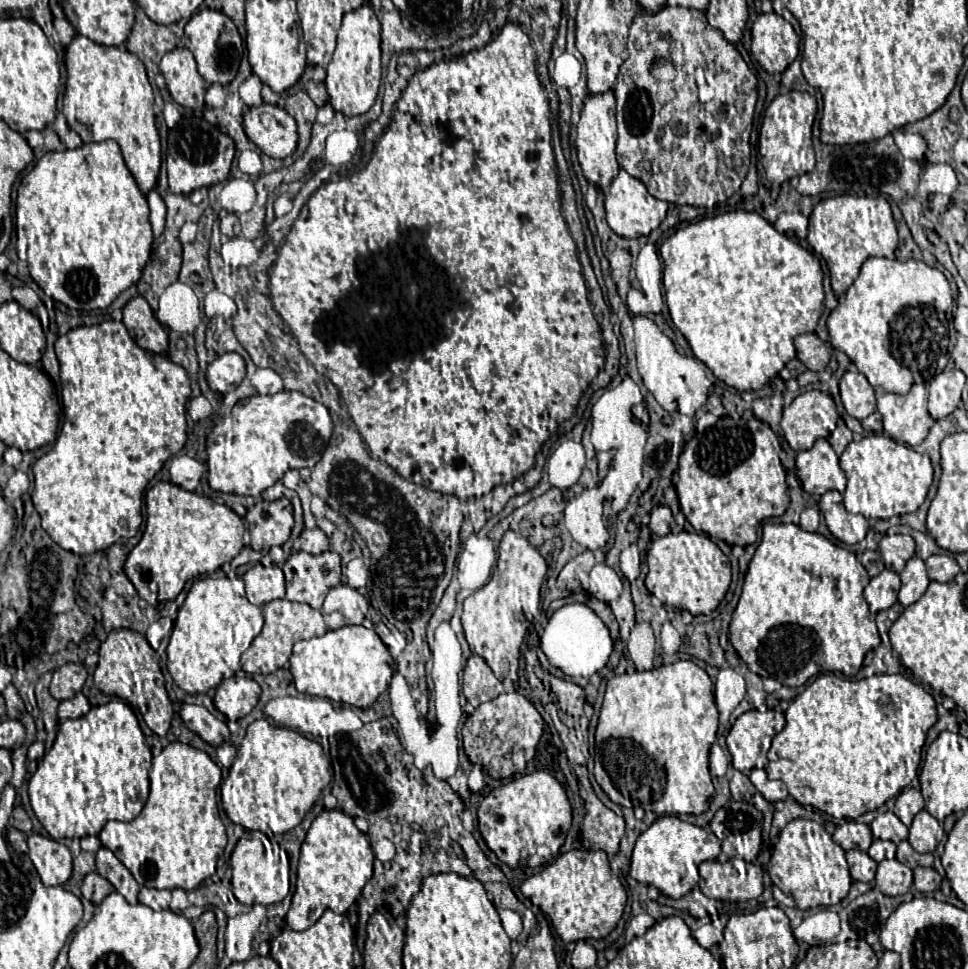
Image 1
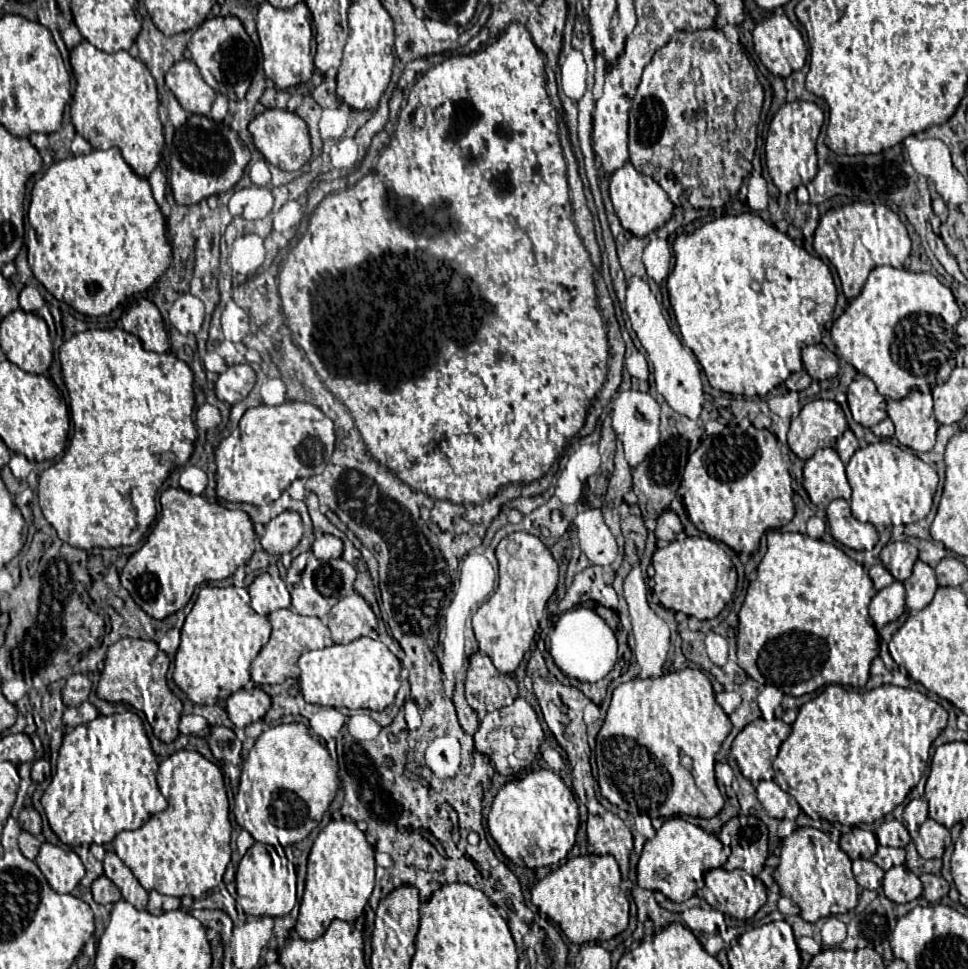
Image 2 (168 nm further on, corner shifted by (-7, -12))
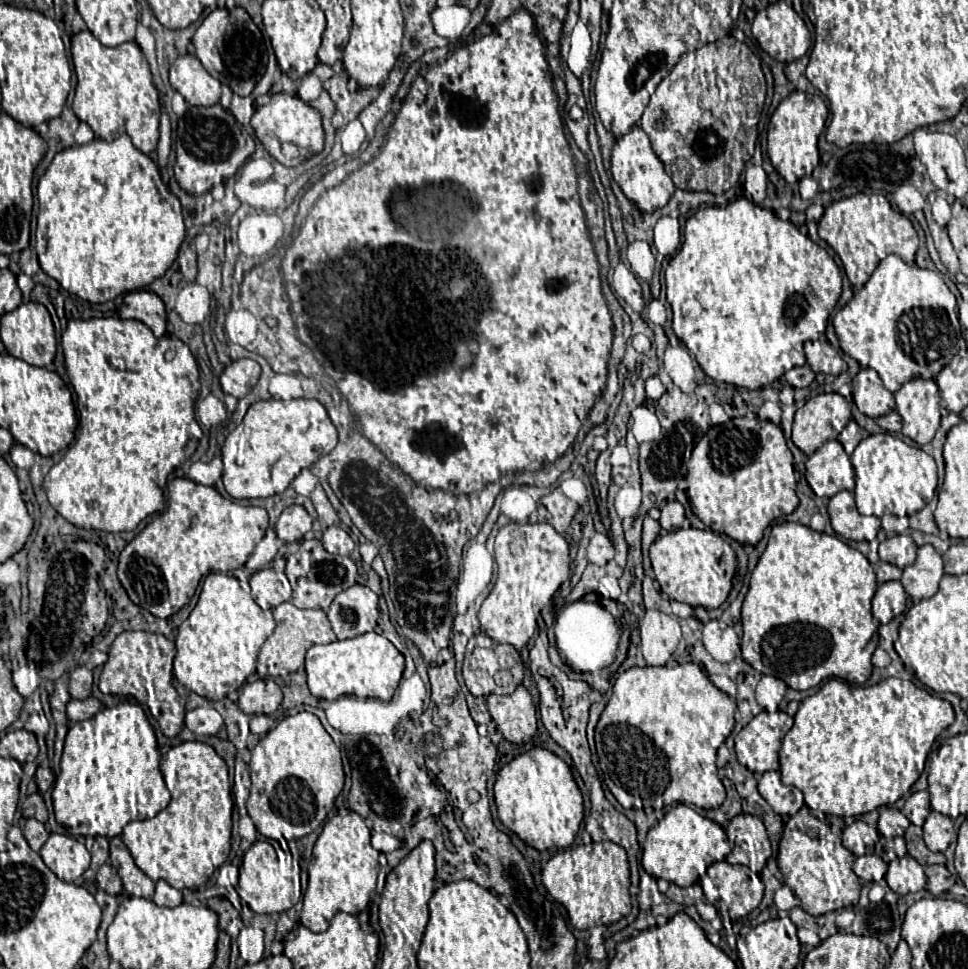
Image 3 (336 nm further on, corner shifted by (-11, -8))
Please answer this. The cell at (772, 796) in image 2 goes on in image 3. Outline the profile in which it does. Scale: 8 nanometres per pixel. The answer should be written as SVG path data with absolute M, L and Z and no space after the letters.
M779 771L763 773L759 781L759 793L763 793L763 799L773 807L775 813L783 817L793 817L805 805L799 789L781 783Z

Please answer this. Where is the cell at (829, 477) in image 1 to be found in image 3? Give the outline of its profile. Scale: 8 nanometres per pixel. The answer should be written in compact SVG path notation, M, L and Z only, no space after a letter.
M839 441L823 443L807 459L805 477L817 497L833 497L839 491L855 489L853 465Z

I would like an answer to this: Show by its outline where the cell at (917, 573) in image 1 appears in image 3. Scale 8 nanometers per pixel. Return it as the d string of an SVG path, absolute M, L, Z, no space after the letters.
M923 545L917 551L917 561L903 569L901 583L913 601L921 601L937 593L943 575L941 555L931 545Z

